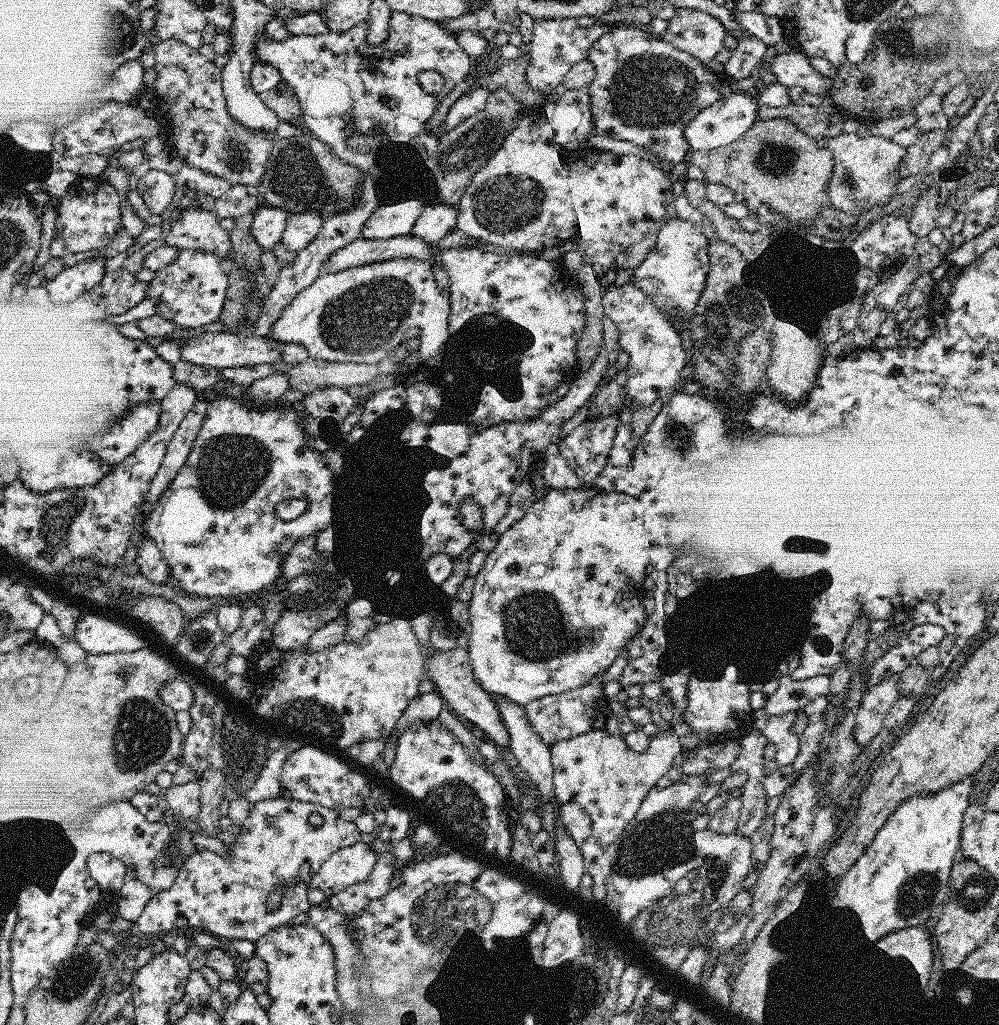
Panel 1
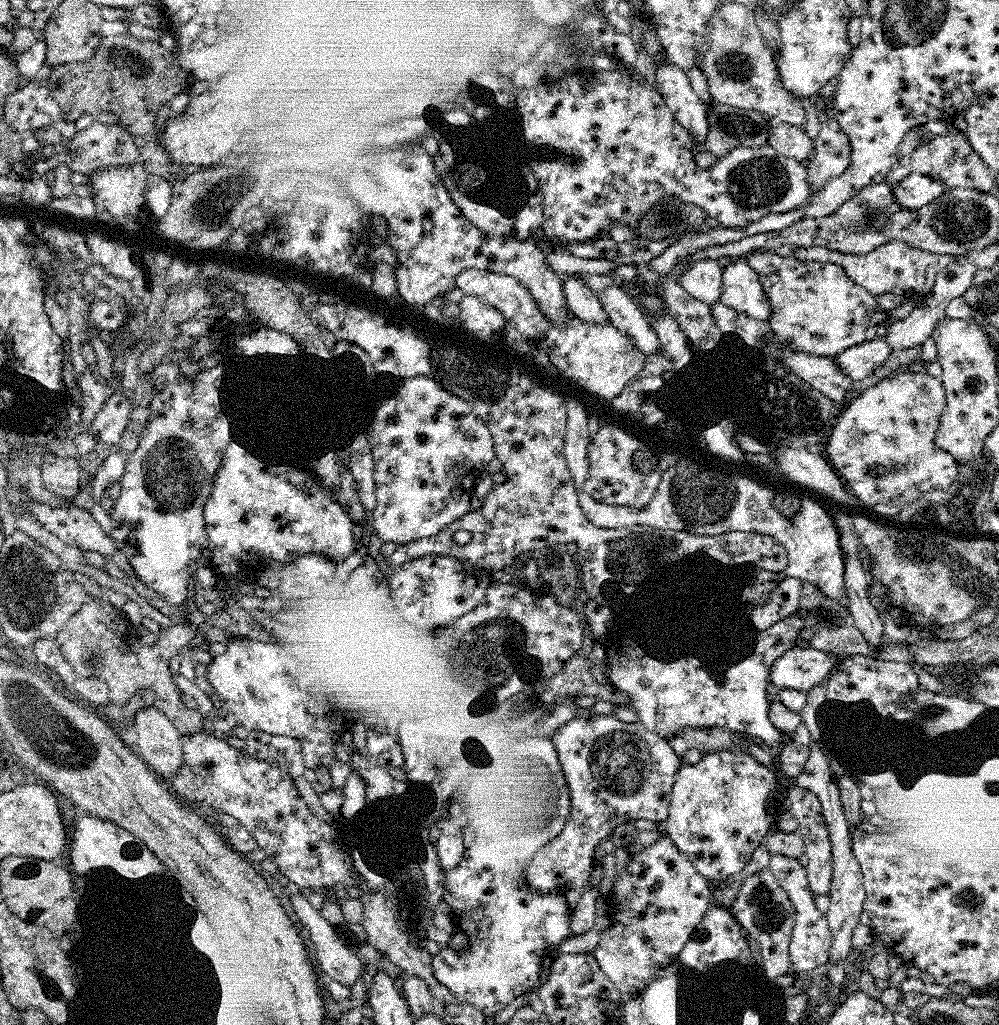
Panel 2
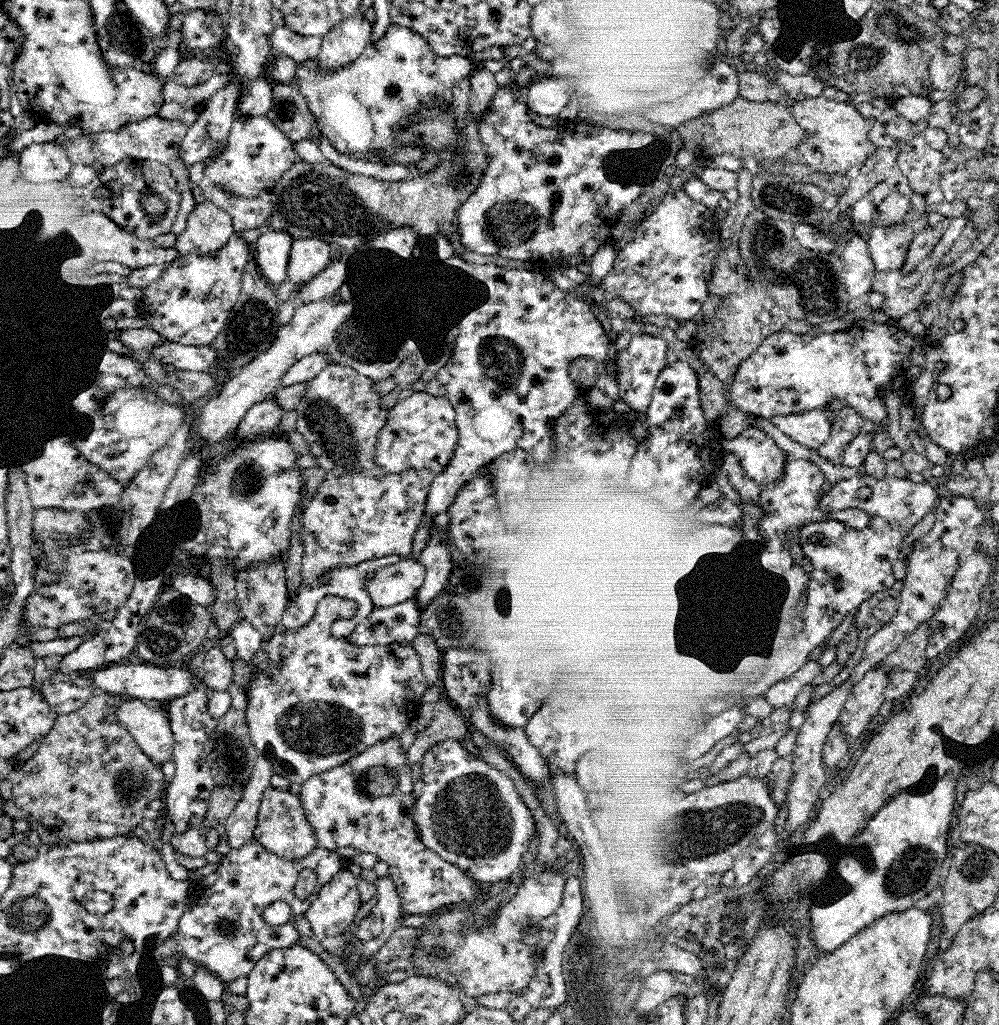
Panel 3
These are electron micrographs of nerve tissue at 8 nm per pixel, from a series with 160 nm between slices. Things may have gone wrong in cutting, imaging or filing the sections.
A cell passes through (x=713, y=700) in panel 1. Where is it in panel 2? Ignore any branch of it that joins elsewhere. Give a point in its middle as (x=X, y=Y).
(x=309, y=575)

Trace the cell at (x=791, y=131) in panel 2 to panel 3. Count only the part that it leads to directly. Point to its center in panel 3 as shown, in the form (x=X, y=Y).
(x=256, y=102)

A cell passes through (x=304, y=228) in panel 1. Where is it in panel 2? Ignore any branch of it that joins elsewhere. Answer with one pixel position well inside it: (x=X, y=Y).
(x=703, y=279)

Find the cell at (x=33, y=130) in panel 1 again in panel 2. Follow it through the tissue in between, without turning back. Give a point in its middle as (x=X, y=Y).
(x=915, y=190)

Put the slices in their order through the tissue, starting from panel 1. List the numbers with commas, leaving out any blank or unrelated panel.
1, 3, 2

